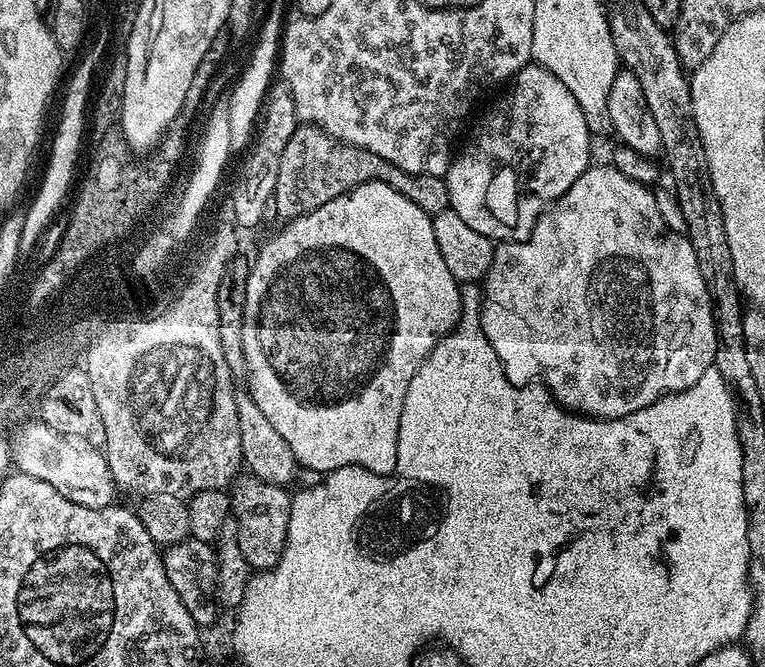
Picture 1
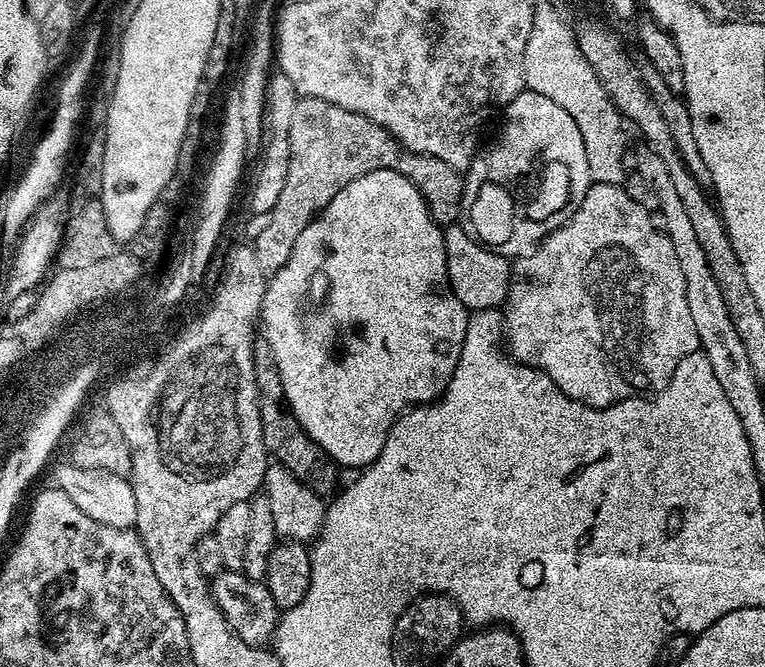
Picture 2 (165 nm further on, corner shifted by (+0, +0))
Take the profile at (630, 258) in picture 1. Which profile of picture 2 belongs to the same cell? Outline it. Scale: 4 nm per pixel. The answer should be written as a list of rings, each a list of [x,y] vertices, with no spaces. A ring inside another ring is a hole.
[[[593,183],[586,198],[582,198],[579,210],[548,233],[531,252],[519,257],[511,265],[508,297],[512,300],[512,324],[516,324],[512,332],[520,332],[516,340],[524,340],[524,344],[528,344],[528,340],[540,340],[540,348],[552,348],[552,356],[540,356],[540,360],[548,364],[543,371],[571,400],[588,404],[591,408],[609,408],[619,400],[629,400],[631,396],[644,398],[661,392],[670,382],[678,362],[700,348],[698,330],[694,330],[694,318],[690,316],[690,306],[686,302],[686,282],[682,278],[682,266],[678,266],[678,254],[674,254],[668,233],[659,227],[652,228],[652,219],[646,209],[630,198],[627,187]]]

